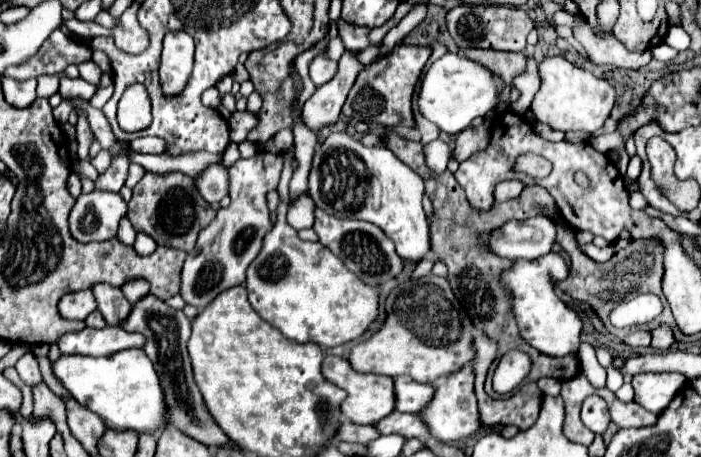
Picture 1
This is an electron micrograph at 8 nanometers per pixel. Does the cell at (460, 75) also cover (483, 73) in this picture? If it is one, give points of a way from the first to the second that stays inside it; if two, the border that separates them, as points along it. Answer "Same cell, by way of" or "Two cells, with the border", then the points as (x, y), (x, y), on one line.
Same cell, by way of (472, 77)

